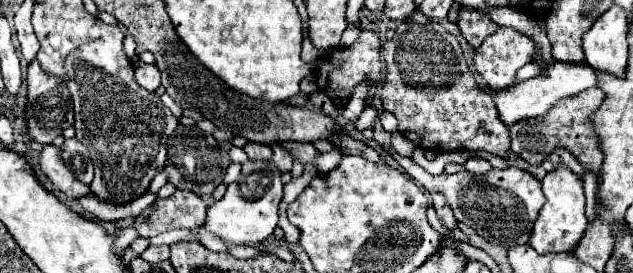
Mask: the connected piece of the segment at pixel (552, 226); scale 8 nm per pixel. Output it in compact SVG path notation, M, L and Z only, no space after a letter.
M566 164L556 166L552 172L548 172L542 180L542 192L546 196L546 204L542 206L538 220L534 224L532 236L530 236L530 246L540 252L570 252L578 244L580 236L584 234L584 228L588 224L584 208L586 208L586 198L584 198L584 186L580 184L580 176L574 174Z

